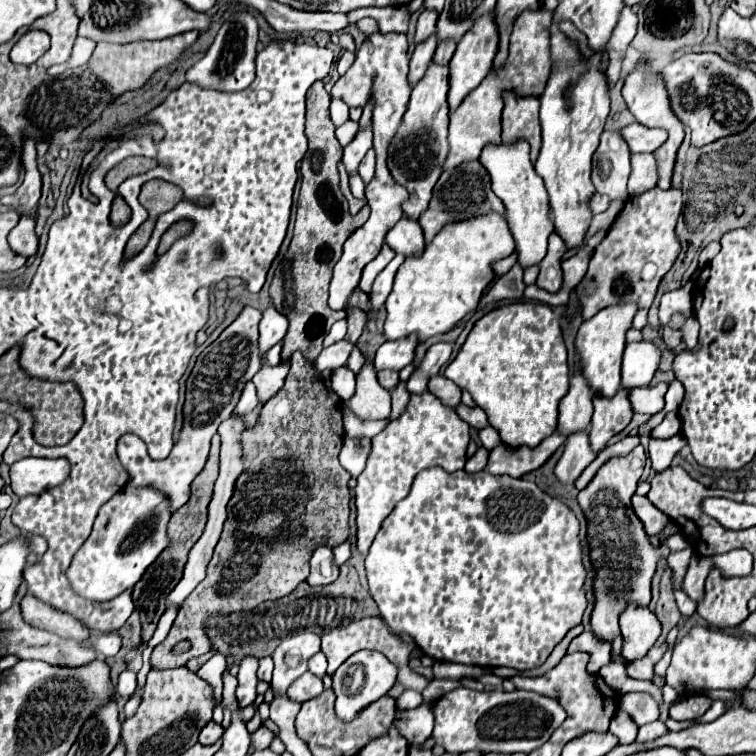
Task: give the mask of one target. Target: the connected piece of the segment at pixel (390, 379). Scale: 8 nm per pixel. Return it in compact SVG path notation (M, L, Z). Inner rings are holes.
M380 370L380 372L378 372L378 382L380 382L382 388L392 390L400 382L399 372L393 370Z

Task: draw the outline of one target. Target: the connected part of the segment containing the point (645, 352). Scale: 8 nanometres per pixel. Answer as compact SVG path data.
M634 342L626 344L624 362L622 362L622 386L638 388L648 386L654 372L660 366L662 350L652 342Z

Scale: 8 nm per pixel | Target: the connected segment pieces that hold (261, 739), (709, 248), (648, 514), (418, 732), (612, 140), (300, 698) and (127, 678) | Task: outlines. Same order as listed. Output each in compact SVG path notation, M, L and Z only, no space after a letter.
M260 726L260 728L252 734L252 746L254 746L256 750L266 750L266 748L272 744L272 740L274 740L274 732L272 732L270 728L266 728L266 726Z
M714 242L714 243L710 243L709 245L707 245L700 253L699 268L703 269L708 263L707 261L713 259L715 251L718 253L720 249L721 249L721 245L719 242Z
M634 494L632 496L632 508L634 508L634 514L640 518L640 522L644 524L644 530L646 530L646 536L648 538L656 536L668 524L668 516L666 514L660 514L660 510L656 510L648 502L646 496Z
M422 702L414 710L396 712L396 718L400 718L400 726L404 726L404 734L408 734L410 744L422 744L430 738L434 728L432 704L434 702Z
M602 132L600 146L592 158L592 182L598 194L626 198L626 182L632 172L630 148L620 132Z
M304 672L304 676L300 676L298 680L294 680L288 688L288 696L294 702L306 702L316 698L318 694L322 694L324 686L322 686L322 678L316 678L314 674Z
M124 670L124 672L120 674L118 686L116 686L116 694L122 696L122 698L128 698L134 690L136 690L136 672Z

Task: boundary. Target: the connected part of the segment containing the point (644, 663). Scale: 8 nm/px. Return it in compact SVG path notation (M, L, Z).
M652 646L646 656L640 660L632 660L628 664L628 676L638 678L638 680L650 680L654 676L654 664L662 658L664 646Z

